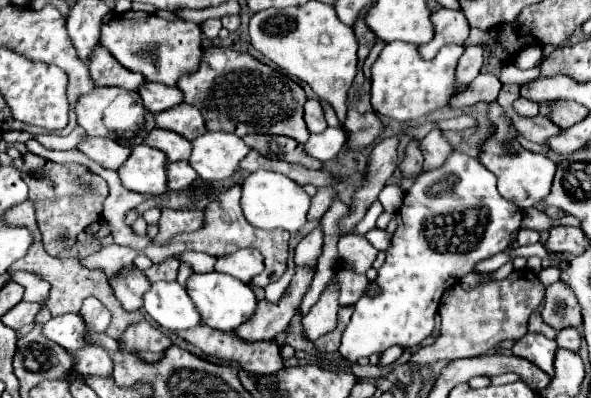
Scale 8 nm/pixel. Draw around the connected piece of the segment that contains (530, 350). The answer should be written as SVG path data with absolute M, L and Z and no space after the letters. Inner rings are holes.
M526 334L516 340L512 354L522 356L542 368L550 378L554 378L554 354L558 350L556 340L548 340L544 334Z

